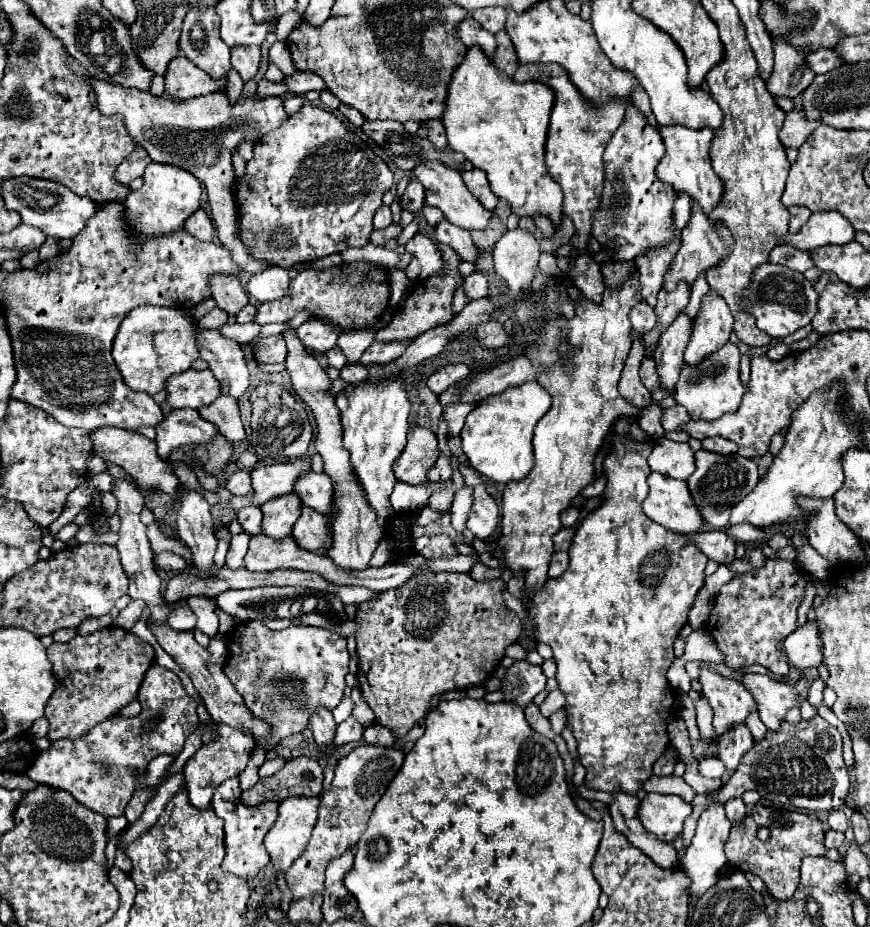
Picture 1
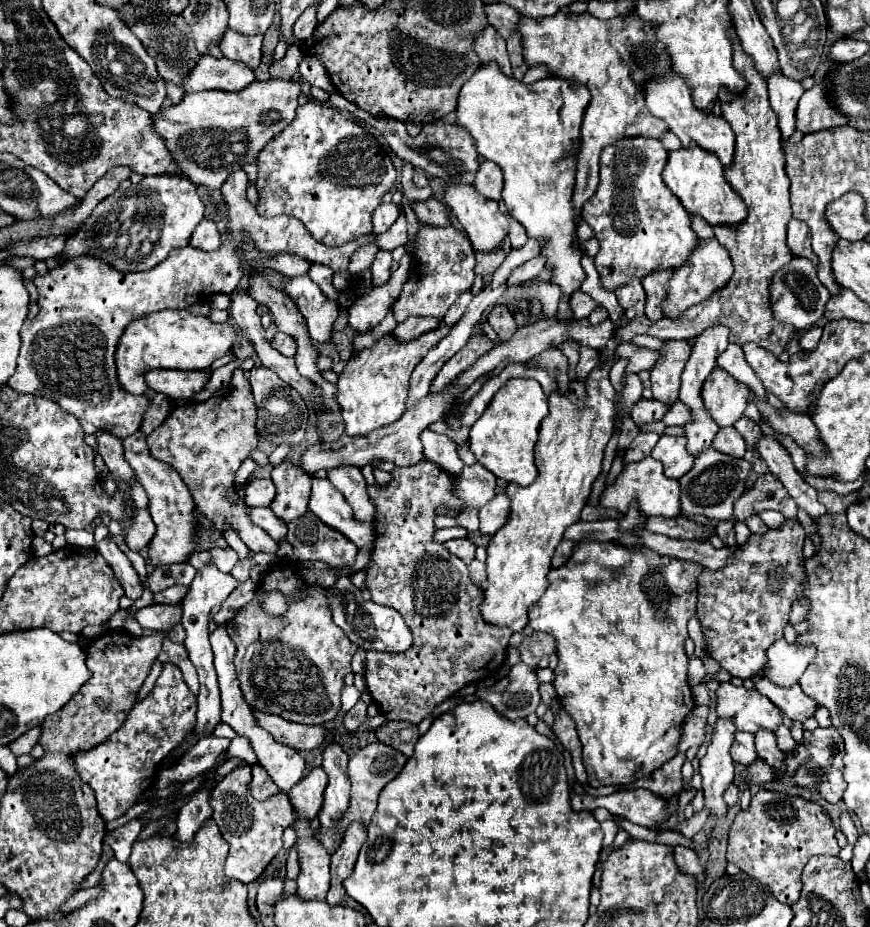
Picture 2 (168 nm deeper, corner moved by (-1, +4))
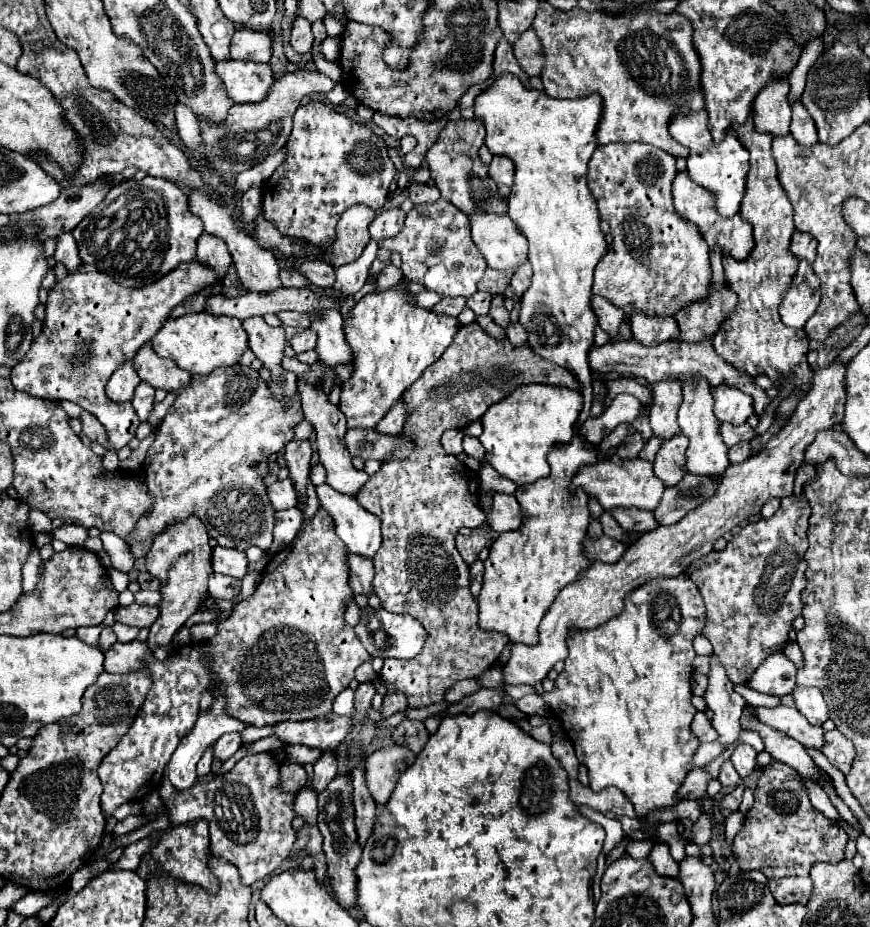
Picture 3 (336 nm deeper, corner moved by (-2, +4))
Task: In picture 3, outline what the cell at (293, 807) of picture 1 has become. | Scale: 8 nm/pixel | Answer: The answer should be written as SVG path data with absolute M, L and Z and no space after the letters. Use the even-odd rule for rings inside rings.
M324 750L318 762L314 764L314 778L312 778L312 788L316 792L322 792L332 778L336 776L336 752L334 750Z

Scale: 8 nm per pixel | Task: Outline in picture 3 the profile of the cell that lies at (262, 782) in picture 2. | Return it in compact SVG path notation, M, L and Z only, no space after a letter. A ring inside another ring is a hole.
M282 763L280 766L280 780L285 792L296 792L307 783L307 773L302 765L296 763Z

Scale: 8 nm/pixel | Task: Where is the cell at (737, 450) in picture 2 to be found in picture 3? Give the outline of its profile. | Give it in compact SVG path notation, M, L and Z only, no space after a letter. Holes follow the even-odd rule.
M740 442L738 446L732 446L728 452L730 452L730 462L738 464L752 456L752 446L750 446L750 442Z

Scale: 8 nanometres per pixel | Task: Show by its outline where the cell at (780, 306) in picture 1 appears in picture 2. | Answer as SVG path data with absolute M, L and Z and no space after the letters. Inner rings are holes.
M793 258L789 264L777 270L769 286L769 294L773 318L783 324L791 324L795 330L807 330L809 326L813 326L823 316L825 304L831 298L829 290L825 290L825 286L819 282L815 266L805 258Z

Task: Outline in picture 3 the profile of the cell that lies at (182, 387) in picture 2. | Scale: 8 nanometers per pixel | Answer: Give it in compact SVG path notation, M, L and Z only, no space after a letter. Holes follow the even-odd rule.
M146 342L138 350L132 360L132 366L144 382L150 382L154 388L162 388L166 392L188 386L192 378L186 370L178 368L176 362L170 362L168 358L158 358L158 354L150 350L150 342Z

